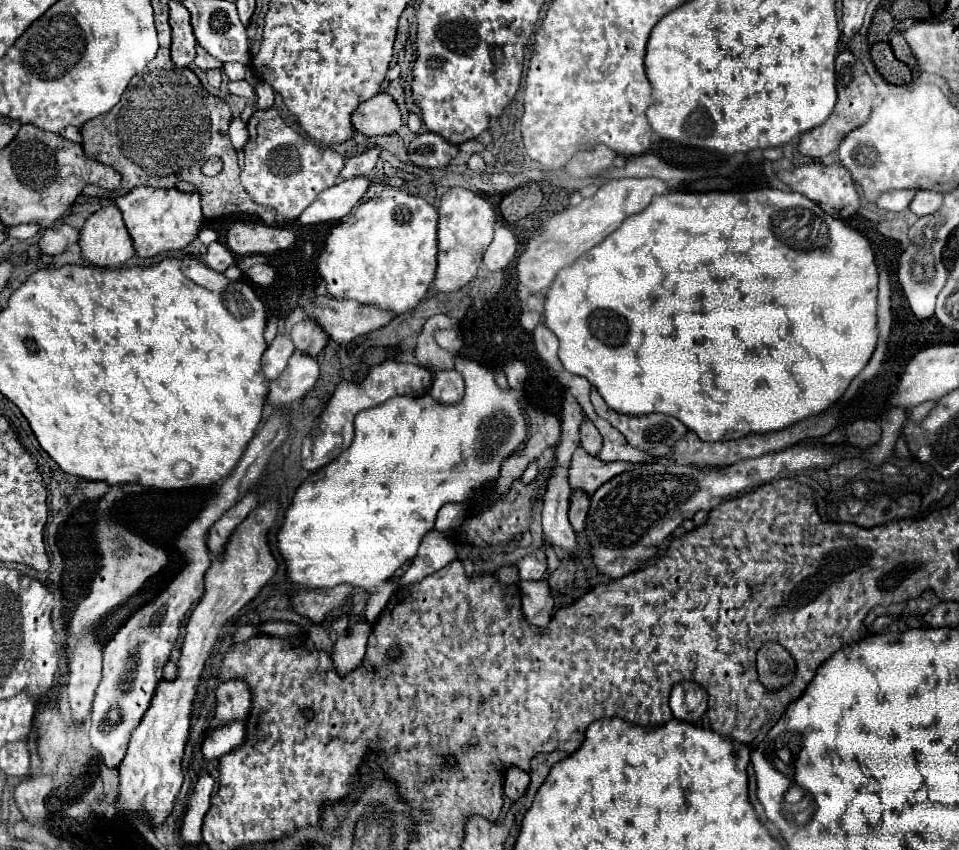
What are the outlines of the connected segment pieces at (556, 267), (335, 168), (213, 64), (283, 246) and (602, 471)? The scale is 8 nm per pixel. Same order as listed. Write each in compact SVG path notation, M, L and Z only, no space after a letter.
M625 178L625 180L609 180L609 184L603 184L595 196L585 198L579 206L567 208L561 214L553 216L549 220L547 230L541 234L535 234L525 252L519 256L517 262L517 276L519 282L525 284L529 290L539 292L545 286L549 286L557 272L565 268L567 264L575 262L583 252L597 246L601 240L605 240L611 232L615 232L625 218L645 210L653 198L653 194L663 194L667 190L667 184L659 178Z
M277 108L257 110L247 128L249 142L243 148L245 168L241 172L241 182L255 202L277 210L277 224L295 222L319 192L337 182L339 172L345 166L345 158L335 150L317 146L297 134L285 124Z
M197 46L197 58L195 58L193 62L195 62L195 66L201 68L201 70L211 70L211 68L221 68L221 66L223 66L223 62L219 62L219 60L213 58L211 54L207 54L201 46Z
M275 226L275 252L277 250L287 250L293 242L295 242L295 236L293 236L293 232L289 228L287 230L279 230Z
M577 448L573 454L573 464L569 468L569 484L573 490L583 490L593 494L601 484L609 482L613 476L633 470L635 464L621 462L603 462L597 456L587 454L583 448Z

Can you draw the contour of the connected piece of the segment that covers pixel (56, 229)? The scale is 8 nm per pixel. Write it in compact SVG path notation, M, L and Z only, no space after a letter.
M55 224L43 232L43 236L39 238L39 248L43 254L55 256L61 254L69 244L75 244L77 236L79 232L75 228L67 224Z

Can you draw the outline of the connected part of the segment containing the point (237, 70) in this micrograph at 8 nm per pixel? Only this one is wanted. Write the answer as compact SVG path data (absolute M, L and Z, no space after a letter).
M237 62L225 64L223 66L223 72L227 74L229 80L243 80L245 78L245 66L243 64L237 64Z

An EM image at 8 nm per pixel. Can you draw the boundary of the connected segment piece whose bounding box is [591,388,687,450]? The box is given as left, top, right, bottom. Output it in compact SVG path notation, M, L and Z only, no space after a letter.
M597 388L591 390L591 402L595 406L595 412L601 418L609 420L627 438L627 442L639 450L649 450L659 444L673 446L687 432L687 428L677 418L667 414L645 414L645 416L619 414L605 404Z

